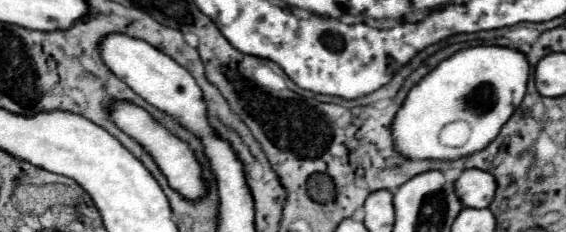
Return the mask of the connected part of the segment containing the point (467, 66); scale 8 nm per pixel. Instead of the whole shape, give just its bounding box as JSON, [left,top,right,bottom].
[392,46,530,160]

